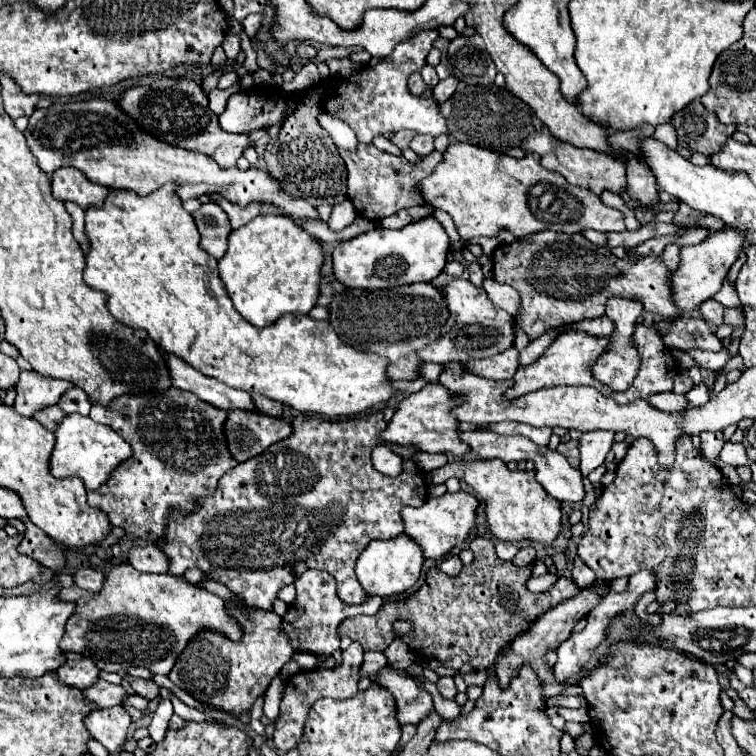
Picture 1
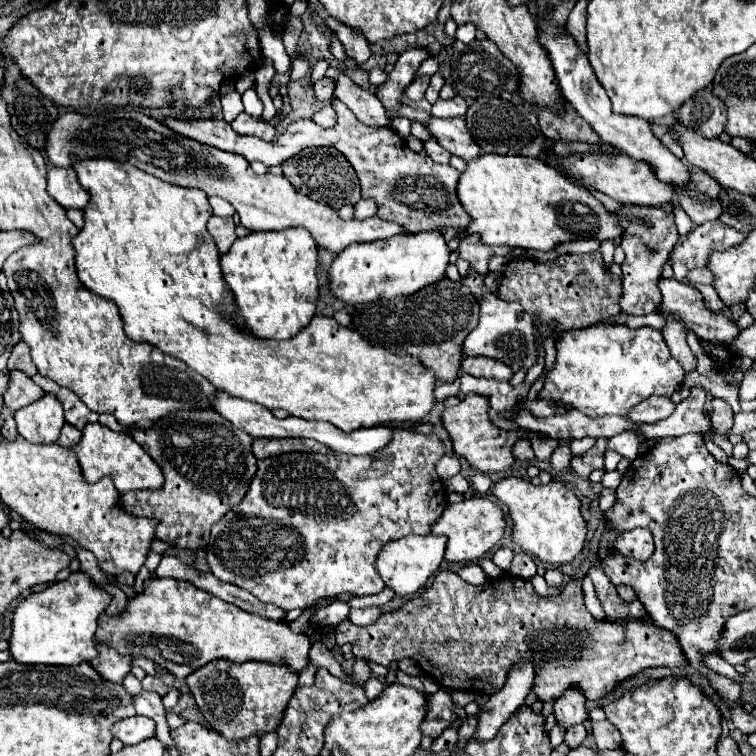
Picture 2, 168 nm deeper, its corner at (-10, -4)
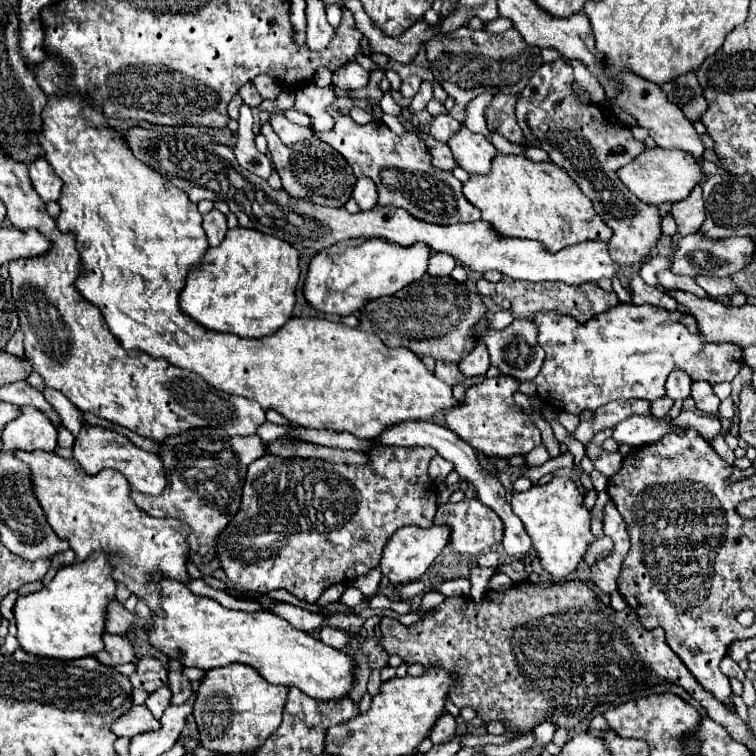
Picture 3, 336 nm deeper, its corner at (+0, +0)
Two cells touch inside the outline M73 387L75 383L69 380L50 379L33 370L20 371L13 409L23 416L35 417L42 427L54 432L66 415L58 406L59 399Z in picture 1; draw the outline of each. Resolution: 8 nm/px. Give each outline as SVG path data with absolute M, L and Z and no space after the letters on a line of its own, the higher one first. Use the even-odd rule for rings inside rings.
M33 370L20 371L13 409L23 416L34 417L42 408L58 404L61 395L73 387L75 383L69 380L50 379Z
M55 404L52 407L42 408L41 411L37 411L34 417L42 427L47 428L50 432L54 432L57 426L61 424L61 421L64 420L65 415L65 412L61 410L58 404Z

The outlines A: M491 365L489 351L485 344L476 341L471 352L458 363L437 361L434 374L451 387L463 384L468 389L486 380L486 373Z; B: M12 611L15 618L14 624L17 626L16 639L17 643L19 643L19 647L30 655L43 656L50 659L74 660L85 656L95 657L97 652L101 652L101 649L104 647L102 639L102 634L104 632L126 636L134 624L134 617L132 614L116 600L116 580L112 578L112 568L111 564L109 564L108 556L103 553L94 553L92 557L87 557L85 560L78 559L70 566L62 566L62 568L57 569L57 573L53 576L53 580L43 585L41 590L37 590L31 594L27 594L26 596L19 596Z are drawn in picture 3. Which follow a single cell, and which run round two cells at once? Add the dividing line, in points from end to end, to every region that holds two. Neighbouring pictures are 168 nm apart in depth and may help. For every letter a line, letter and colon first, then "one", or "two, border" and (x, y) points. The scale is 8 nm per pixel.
A: two, border (458, 363), (457, 368), (464, 375), (485, 375)
B: two, border (115, 599), (111, 600), (106, 606), (103, 621), (104, 631)

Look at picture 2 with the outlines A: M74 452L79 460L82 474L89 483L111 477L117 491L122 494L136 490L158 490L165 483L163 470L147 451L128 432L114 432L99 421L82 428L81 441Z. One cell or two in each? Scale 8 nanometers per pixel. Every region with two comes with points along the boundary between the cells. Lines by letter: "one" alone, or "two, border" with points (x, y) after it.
A: one

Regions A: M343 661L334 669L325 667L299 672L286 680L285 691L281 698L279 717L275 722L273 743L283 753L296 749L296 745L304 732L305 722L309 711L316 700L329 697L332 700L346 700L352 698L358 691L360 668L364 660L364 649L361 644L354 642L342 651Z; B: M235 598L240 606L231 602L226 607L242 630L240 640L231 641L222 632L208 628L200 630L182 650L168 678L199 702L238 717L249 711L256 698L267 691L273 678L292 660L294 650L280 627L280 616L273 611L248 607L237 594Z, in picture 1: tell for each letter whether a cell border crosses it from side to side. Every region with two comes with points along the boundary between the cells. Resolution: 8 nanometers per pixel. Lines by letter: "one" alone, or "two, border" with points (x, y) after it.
A: one
B: one

